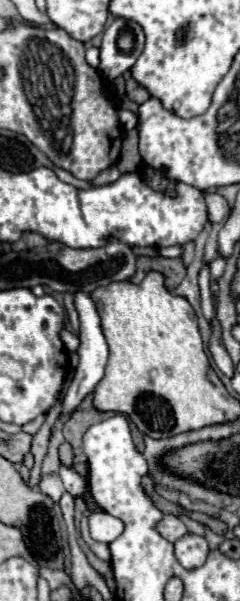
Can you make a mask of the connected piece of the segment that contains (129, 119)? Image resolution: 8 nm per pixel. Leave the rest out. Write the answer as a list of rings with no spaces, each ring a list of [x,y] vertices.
[[[118,109],[118,117],[120,117],[120,125],[122,125],[122,129],[124,129],[126,133],[128,133],[130,129],[134,129],[136,123],[138,123],[136,115],[134,115],[132,111],[126,111],[126,109]]]

